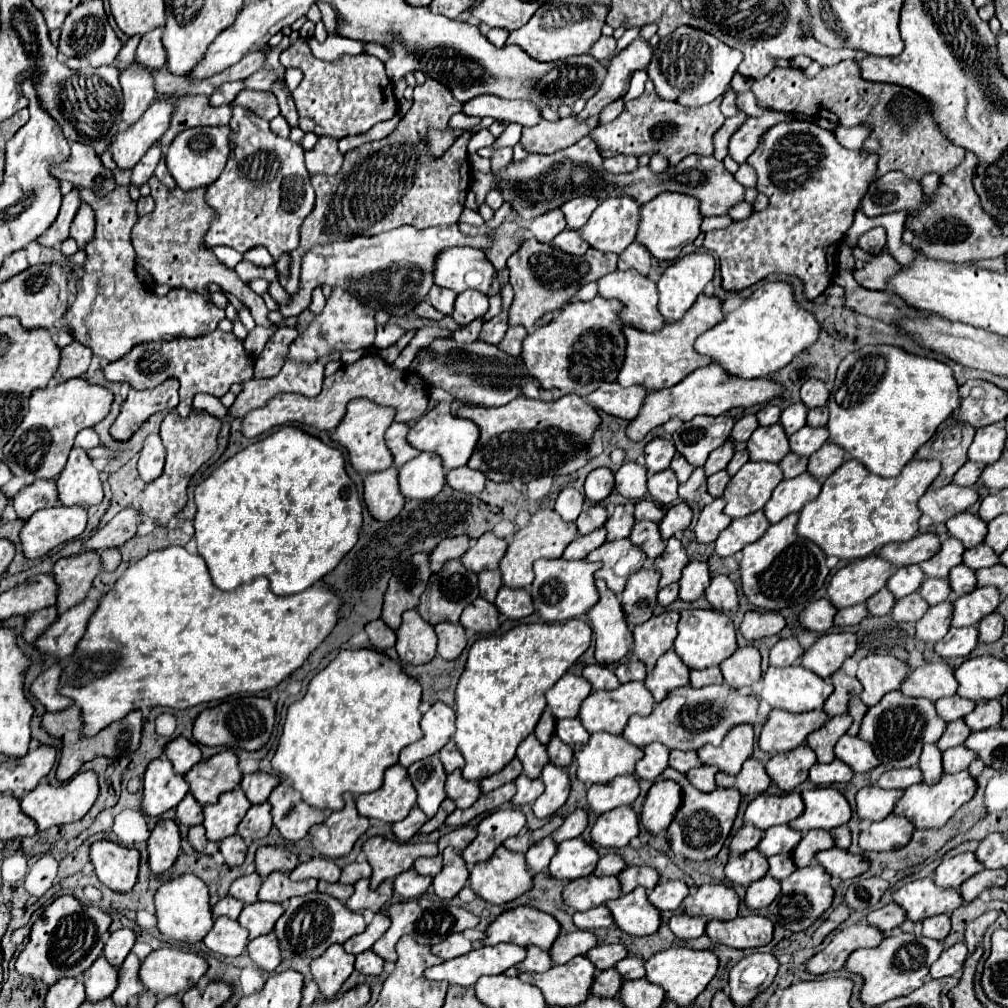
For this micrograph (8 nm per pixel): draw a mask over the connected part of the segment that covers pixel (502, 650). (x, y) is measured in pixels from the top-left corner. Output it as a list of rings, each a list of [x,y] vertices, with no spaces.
[[[569,619],[565,623],[521,623],[503,635],[481,637],[471,645],[465,673],[457,685],[457,733],[453,735],[465,757],[463,777],[467,781],[481,781],[499,773],[515,757],[519,743],[531,735],[547,705],[545,691],[549,691],[587,651],[591,635],[593,631],[587,623],[581,619]]]

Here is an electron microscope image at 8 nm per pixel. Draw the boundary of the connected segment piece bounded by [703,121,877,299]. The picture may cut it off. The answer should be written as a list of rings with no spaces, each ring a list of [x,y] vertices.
[[[783,121],[767,129],[759,141],[759,147],[747,159],[757,173],[757,191],[769,197],[769,205],[763,211],[751,213],[741,221],[733,221],[725,229],[705,233],[703,249],[717,253],[721,269],[721,287],[725,291],[741,291],[753,283],[765,279],[771,273],[795,275],[803,283],[805,299],[819,297],[835,277],[835,253],[845,239],[853,223],[855,209],[861,195],[865,195],[877,165],[875,155],[863,151],[843,149],[831,131],[817,127],[811,121]]]

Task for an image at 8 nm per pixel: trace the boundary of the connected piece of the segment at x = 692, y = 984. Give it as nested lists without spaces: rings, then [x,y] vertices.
[[[671,947],[655,953],[651,959],[645,961],[647,979],[655,985],[661,985],[665,989],[665,995],[673,999],[677,1005],[691,1005],[695,997],[709,985],[709,981],[717,973],[717,955],[713,951],[695,951],[687,947]]]

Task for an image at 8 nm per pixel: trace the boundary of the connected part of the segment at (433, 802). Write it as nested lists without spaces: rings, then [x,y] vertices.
[[[437,755],[411,763],[407,771],[417,791],[417,807],[423,809],[423,813],[427,813],[427,817],[431,819],[437,813],[441,801],[447,797],[445,795],[447,773],[443,771],[443,765]]]

